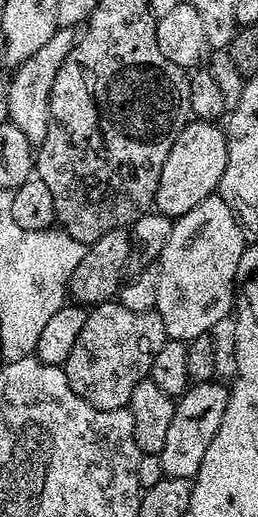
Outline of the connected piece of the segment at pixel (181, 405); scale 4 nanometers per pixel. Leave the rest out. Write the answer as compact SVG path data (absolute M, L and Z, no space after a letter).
M216 379L197 381L189 384L188 390L176 401L174 420L168 428L166 444L158 454L165 477L195 478L198 467L202 467L202 455L206 455L206 447L210 447L214 435L218 435L218 427L222 427L228 391L229 386Z

